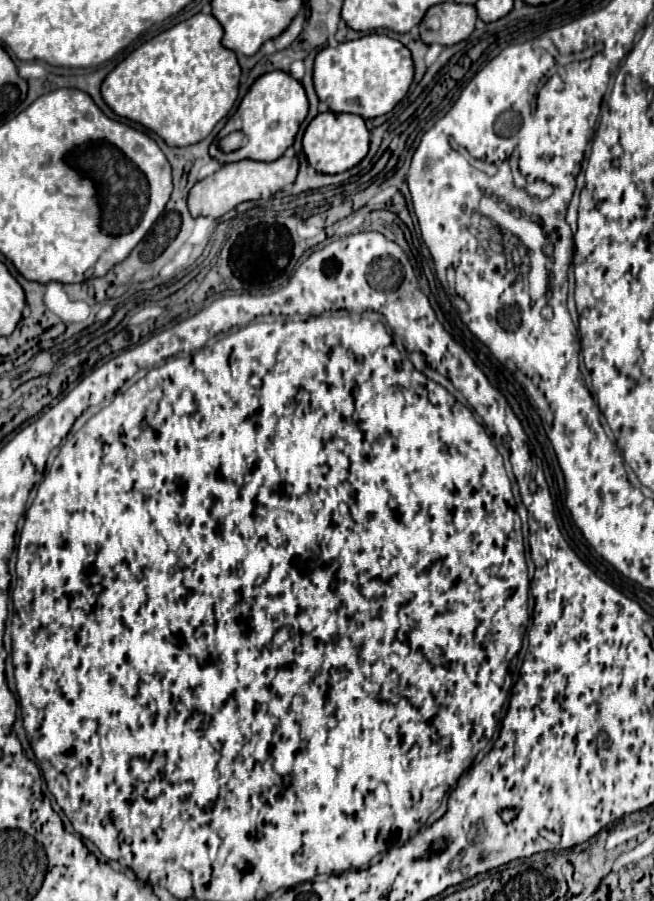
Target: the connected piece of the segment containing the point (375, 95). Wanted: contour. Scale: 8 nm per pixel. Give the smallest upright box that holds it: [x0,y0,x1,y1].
[314,35,414,119]

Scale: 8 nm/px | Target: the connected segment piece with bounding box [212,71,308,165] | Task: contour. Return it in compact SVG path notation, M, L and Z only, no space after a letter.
M284 71L264 73L250 85L236 113L226 123L226 125L234 125L234 133L236 131L242 133L246 137L246 143L230 153L224 153L222 149L218 149L218 143L216 143L212 147L212 157L220 165L242 161L242 159L276 161L294 143L298 127L306 119L306 115L308 115L308 99L302 83Z

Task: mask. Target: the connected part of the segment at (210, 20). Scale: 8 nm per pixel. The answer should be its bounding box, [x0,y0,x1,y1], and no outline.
[100,13,240,147]

